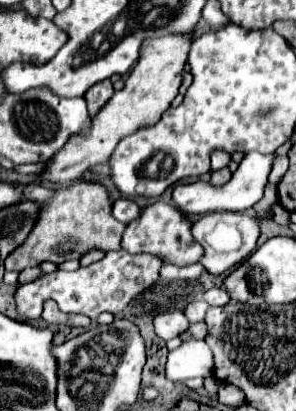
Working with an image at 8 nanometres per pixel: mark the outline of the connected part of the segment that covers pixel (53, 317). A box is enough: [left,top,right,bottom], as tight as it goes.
[43,300,73,326]

